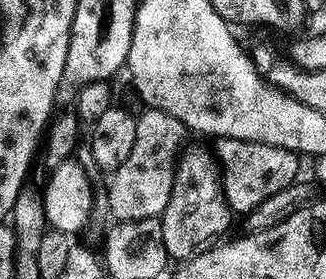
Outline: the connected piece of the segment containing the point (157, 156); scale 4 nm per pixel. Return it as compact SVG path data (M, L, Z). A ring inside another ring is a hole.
M148 108L136 116L134 146L126 162L111 173L108 184L108 212L113 221L159 218L170 202L170 190L177 175L178 157L185 143L186 129L178 118L170 118L162 110ZM181 143L181 144L180 144Z

